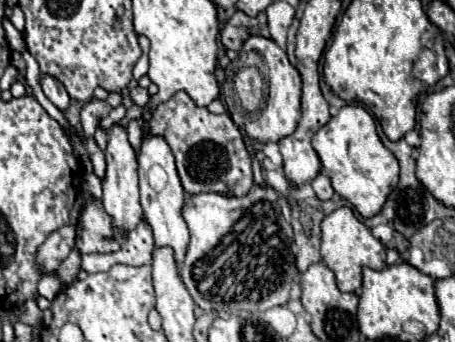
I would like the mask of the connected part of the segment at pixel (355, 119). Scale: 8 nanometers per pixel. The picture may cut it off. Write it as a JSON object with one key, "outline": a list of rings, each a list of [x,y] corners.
{"outline":[[[343,106],[313,138],[313,148],[327,170],[335,192],[349,200],[363,218],[379,214],[387,196],[399,182],[399,162],[383,146],[375,120],[361,106]]]}

